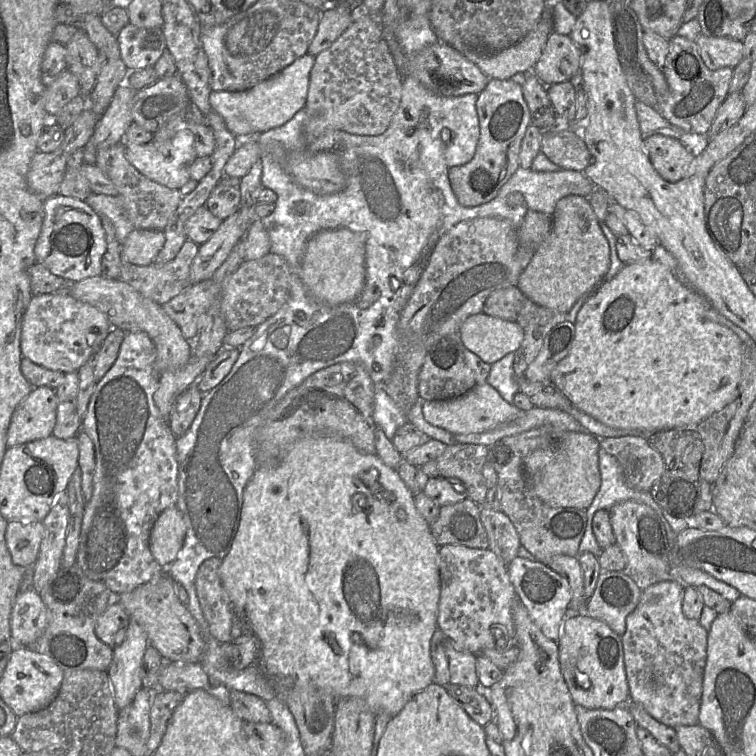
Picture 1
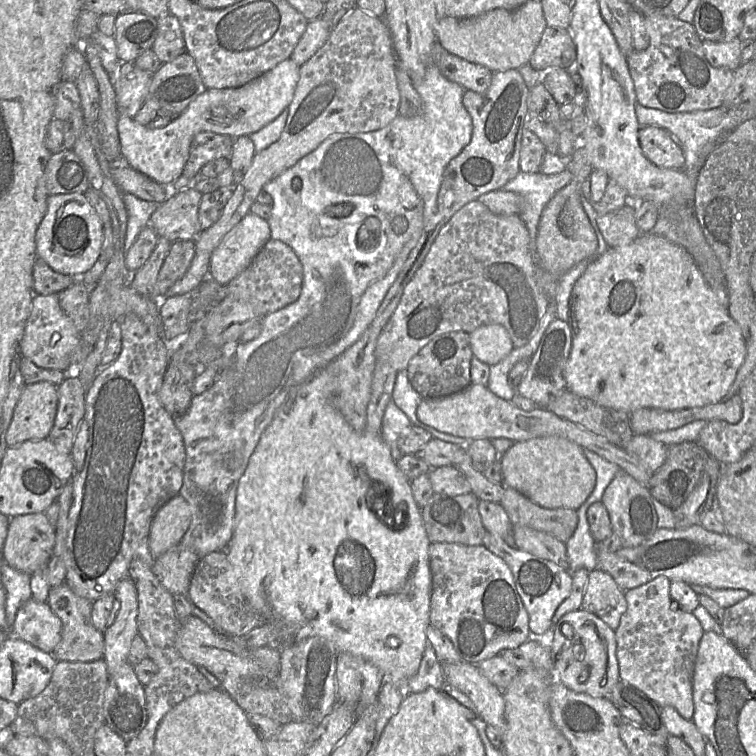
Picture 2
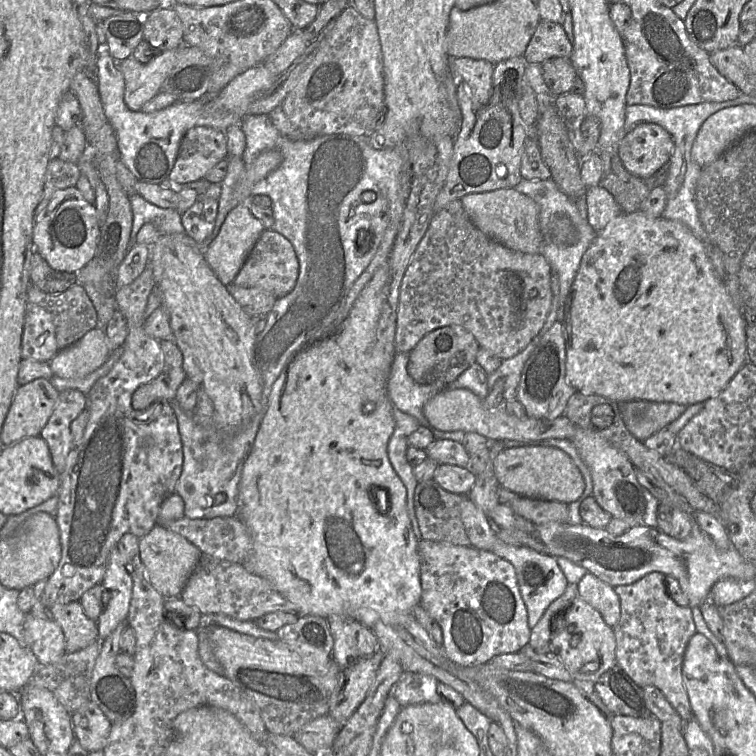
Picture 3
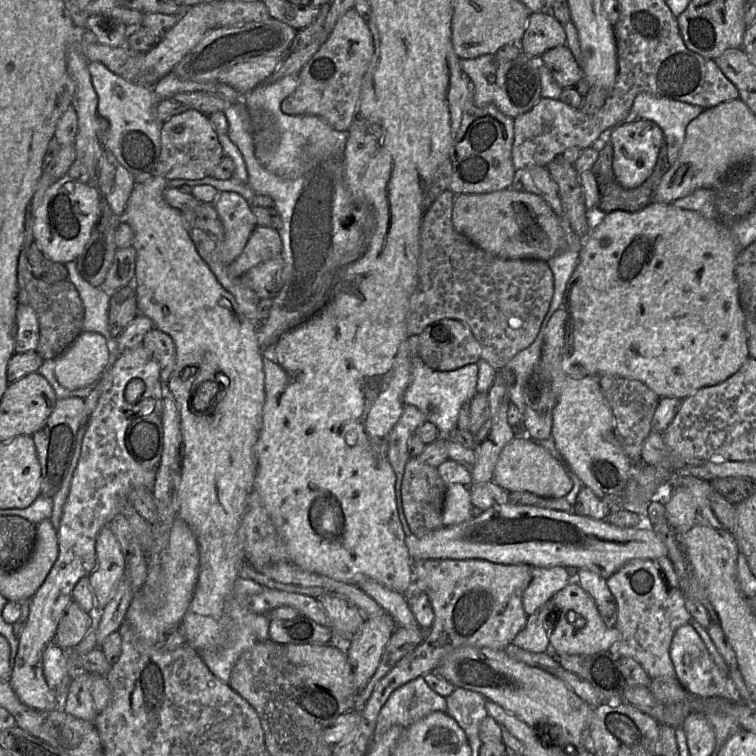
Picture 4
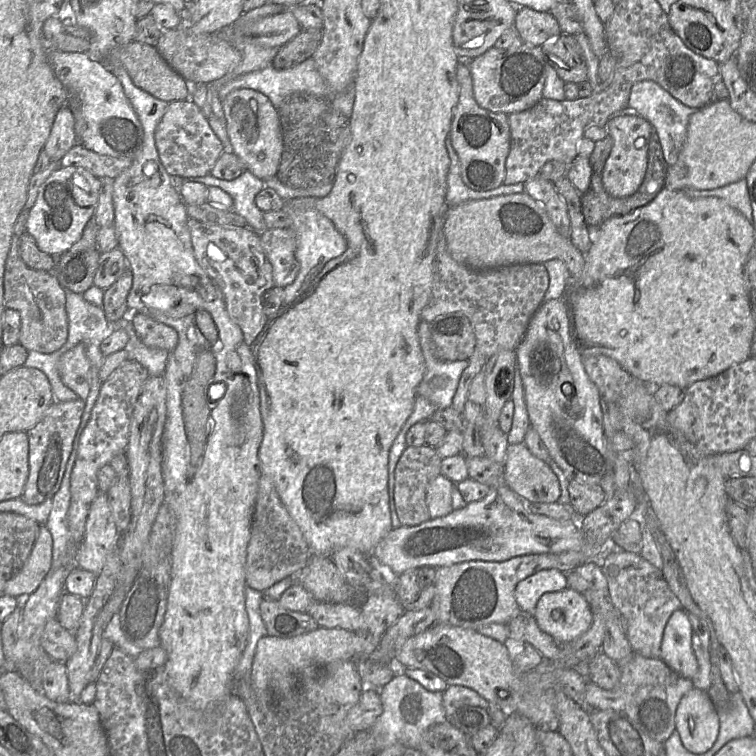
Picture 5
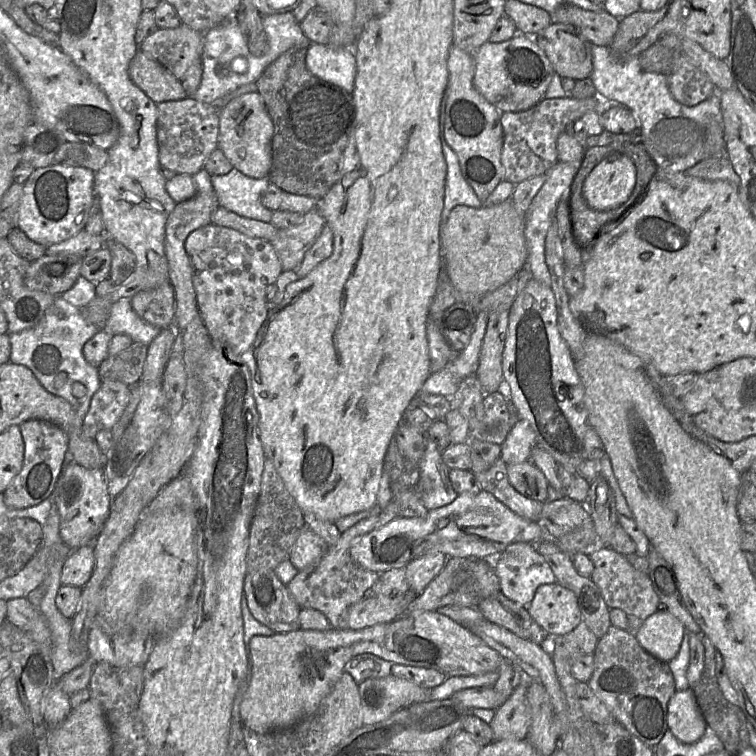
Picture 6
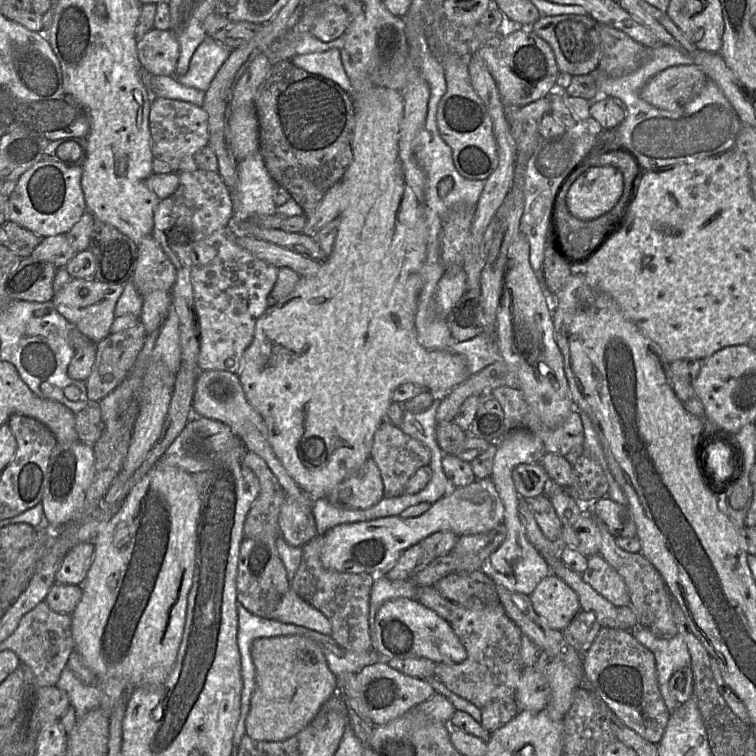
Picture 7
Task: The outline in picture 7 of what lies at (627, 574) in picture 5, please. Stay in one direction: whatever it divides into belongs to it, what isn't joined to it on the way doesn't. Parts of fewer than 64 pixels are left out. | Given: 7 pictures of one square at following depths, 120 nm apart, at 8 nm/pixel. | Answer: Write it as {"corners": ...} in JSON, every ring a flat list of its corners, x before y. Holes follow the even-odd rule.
{"corners":[[599,554,588,557,582,580,616,607,630,605,627,586,620,574]]}

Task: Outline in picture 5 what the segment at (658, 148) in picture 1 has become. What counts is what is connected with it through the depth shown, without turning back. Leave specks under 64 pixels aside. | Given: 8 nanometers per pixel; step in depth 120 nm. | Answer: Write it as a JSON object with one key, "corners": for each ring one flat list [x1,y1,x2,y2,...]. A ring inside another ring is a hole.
{"corners":[[627,108,610,118,606,130,613,140,613,147,602,171,603,186,607,193,615,198,630,196,639,189,645,177,649,139,653,126,649,121]]}

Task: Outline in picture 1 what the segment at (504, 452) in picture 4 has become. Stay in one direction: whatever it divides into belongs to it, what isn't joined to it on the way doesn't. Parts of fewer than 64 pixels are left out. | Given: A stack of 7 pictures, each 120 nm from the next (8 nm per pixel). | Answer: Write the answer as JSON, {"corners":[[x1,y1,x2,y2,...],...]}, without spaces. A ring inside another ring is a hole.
{"corners":[[588,432,564,433,556,449,536,450,523,462,524,473,534,493,553,508,586,510,601,486,600,439]]}

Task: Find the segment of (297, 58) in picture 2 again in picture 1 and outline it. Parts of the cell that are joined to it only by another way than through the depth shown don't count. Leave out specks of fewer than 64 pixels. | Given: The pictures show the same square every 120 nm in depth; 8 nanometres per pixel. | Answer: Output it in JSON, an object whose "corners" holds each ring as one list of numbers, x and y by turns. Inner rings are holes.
{"corners":[[336,6,321,13,317,33,307,50,307,54,315,57,327,49,354,21,351,10,344,7]]}

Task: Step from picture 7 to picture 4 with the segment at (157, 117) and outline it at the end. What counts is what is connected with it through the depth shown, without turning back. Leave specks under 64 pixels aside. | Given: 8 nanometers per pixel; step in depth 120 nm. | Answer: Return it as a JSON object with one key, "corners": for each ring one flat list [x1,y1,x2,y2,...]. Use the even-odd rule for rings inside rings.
{"corners":[[188,109,171,116,161,130,161,154,157,175,173,179,199,180,210,176,224,156,218,133,207,115]]}

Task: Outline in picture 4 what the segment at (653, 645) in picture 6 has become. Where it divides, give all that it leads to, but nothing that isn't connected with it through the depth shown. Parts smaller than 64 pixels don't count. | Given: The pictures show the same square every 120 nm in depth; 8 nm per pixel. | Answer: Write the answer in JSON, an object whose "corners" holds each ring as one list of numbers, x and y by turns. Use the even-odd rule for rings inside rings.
{"corners":[[690,623,679,627,672,638,670,657,681,685,691,694,702,698,719,697,741,702,741,696,729,675,724,675,713,661,706,646]]}

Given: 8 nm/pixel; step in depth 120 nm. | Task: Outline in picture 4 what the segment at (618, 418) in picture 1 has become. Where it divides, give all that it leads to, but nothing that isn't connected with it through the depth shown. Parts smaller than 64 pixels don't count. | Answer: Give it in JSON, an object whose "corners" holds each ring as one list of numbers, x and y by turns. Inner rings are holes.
{"corners":[[651,202,636,212,616,210,602,215,602,221,583,240,578,264,568,281,564,306,568,312,568,325,564,338,564,359,582,367,595,376,612,375,641,381,659,398,684,400,697,390,720,384,736,373,750,357,747,345,745,316,740,304,739,288,735,275,739,249,730,227,719,219,708,218,698,212,677,208,672,204]]}

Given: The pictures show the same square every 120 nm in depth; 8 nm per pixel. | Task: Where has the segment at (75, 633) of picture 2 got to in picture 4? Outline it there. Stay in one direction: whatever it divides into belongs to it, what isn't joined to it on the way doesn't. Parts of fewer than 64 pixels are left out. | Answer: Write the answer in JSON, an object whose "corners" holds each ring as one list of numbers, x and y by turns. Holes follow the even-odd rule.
{"corners":[[73,600,61,614,55,642,62,649,72,649,83,640,92,624,91,615]]}

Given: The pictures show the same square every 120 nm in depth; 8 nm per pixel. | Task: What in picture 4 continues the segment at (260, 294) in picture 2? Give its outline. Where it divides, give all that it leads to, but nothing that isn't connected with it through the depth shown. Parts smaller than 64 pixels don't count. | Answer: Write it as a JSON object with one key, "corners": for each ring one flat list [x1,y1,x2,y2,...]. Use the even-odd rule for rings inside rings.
{"corners":[[256,226,240,256,229,265,229,275,241,277,254,266,282,255,283,244,278,231]]}

